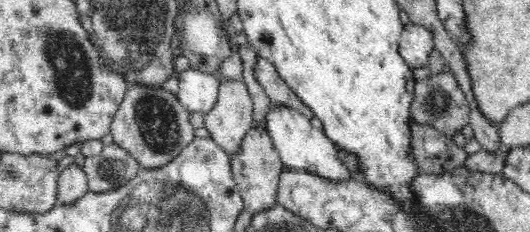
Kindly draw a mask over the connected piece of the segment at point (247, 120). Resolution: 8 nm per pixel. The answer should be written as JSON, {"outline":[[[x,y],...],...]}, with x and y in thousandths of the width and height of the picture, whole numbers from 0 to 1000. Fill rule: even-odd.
{"outline":[[[411,328],[411,358],[409,440],[385,500],[385,539],[409,621],[434,659],[477,526],[479,444],[457,345]]]}

